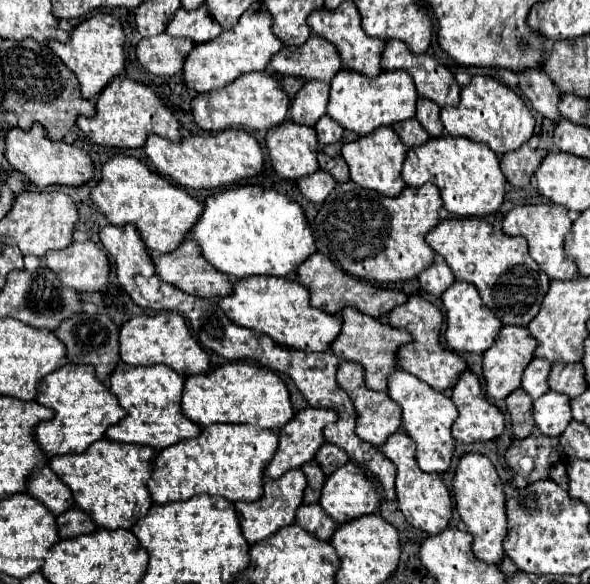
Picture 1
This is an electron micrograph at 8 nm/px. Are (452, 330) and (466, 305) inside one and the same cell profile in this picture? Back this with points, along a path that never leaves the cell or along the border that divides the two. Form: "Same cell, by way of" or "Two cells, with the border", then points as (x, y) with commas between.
Same cell, by way of (458, 308)

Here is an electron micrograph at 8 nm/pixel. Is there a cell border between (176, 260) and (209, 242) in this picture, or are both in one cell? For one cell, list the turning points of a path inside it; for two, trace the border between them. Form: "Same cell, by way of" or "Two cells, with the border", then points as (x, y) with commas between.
Two cells, with the border (188, 238), (193, 238), (198, 243), (201, 255), (205, 261), (208, 261), (218, 272), (224, 273), (233, 281)

